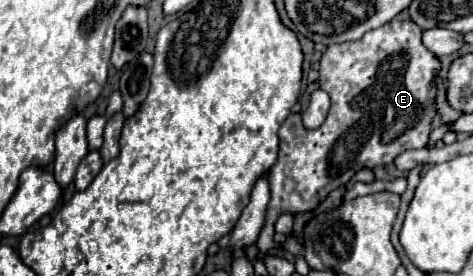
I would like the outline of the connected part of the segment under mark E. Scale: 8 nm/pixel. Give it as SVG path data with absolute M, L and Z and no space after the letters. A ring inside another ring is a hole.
M393 19L393 21L385 23L383 27L379 27L379 29L373 29L373 31L369 31L369 33L365 33L359 41L337 43L337 45L329 45L329 47L327 47L325 55L321 57L319 83L321 83L321 89L327 91L329 97L331 97L331 109L329 109L329 113L327 113L323 125L317 127L317 129L305 129L303 123L301 123L301 115L299 115L299 113L291 113L291 115L283 121L283 125L281 125L281 131L279 131L279 159L277 159L277 163L271 167L269 177L267 177L267 179L269 179L269 187L271 187L271 201L269 201L269 205L267 205L265 225L263 225L263 229L261 229L261 233L259 233L259 239L257 239L257 247L259 247L261 253L267 253L267 251L273 247L275 221L277 221L279 215L283 215L283 213L295 215L295 213L313 211L315 207L319 207L319 203L325 201L325 197L327 197L331 191L335 191L335 189L347 185L349 179L351 179L357 171L361 171L361 169L375 169L377 165L389 165L389 163L393 163L393 157L397 157L399 153L409 151L409 149L423 149L423 147L427 145L427 141L429 141L429 131L431 131L431 121L433 121L433 117L435 117L435 75L439 73L439 67L441 67L439 59L437 59L431 51L427 51L427 47L421 43L421 29L419 29L413 21L397 21L397 19Z

